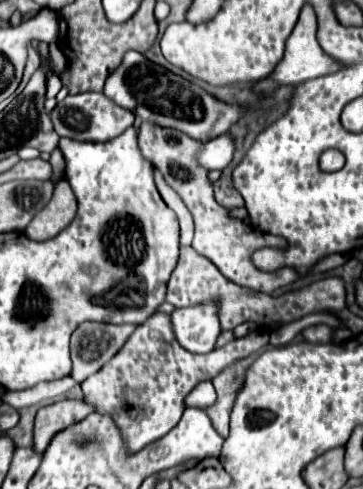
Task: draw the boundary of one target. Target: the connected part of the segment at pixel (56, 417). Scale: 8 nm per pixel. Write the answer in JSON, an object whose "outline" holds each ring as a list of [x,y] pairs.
{"outline":[[[62,400],[40,408],[34,426],[34,450],[44,452],[58,432],[84,420],[90,412],[90,406],[86,406],[82,400]]]}

